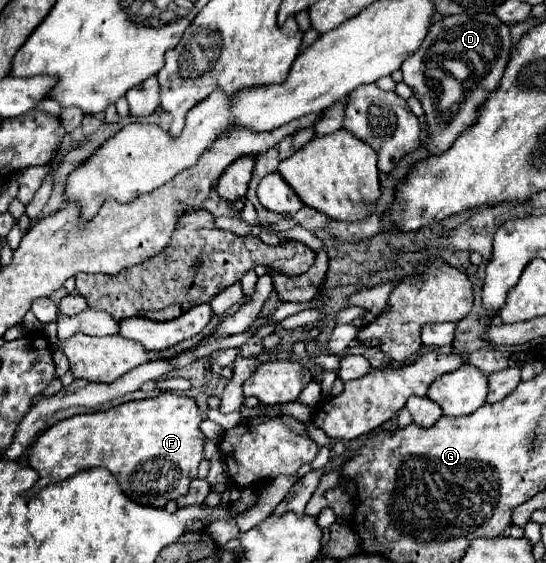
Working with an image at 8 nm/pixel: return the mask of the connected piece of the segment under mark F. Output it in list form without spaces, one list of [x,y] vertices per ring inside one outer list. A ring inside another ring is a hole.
[[[172,391],[160,393],[158,397],[144,399],[144,401],[128,401],[108,411],[88,413],[88,415],[74,415],[52,425],[44,431],[30,449],[30,467],[40,473],[38,483],[32,487],[30,495],[36,495],[48,483],[60,483],[78,471],[90,467],[106,467],[112,471],[122,485],[124,493],[134,499],[136,503],[150,505],[150,507],[164,507],[168,501],[176,501],[178,497],[186,495],[188,483],[198,475],[198,465],[204,459],[204,433],[200,431],[202,411],[198,409],[196,401]]]

